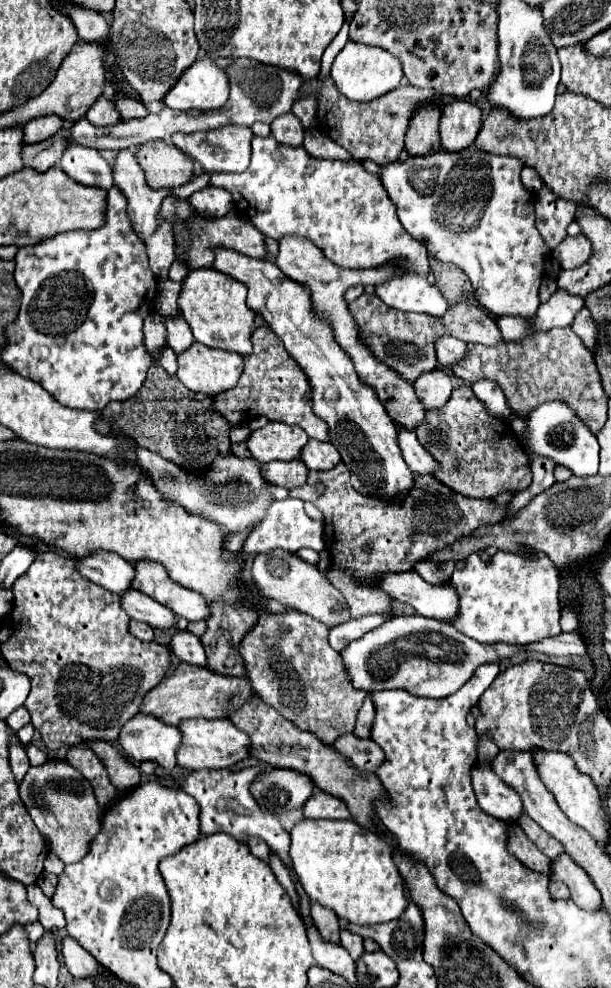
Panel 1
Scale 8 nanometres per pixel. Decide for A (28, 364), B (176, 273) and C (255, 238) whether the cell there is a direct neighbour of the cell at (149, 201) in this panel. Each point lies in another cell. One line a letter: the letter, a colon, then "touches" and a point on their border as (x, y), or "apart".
A: touches (128, 214)
B: apart
C: touches (159, 207)

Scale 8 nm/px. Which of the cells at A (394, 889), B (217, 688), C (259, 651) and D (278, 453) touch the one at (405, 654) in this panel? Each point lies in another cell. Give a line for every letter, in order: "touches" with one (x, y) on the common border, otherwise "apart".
A: apart
B: apart
C: touches (349, 677)
D: apart

